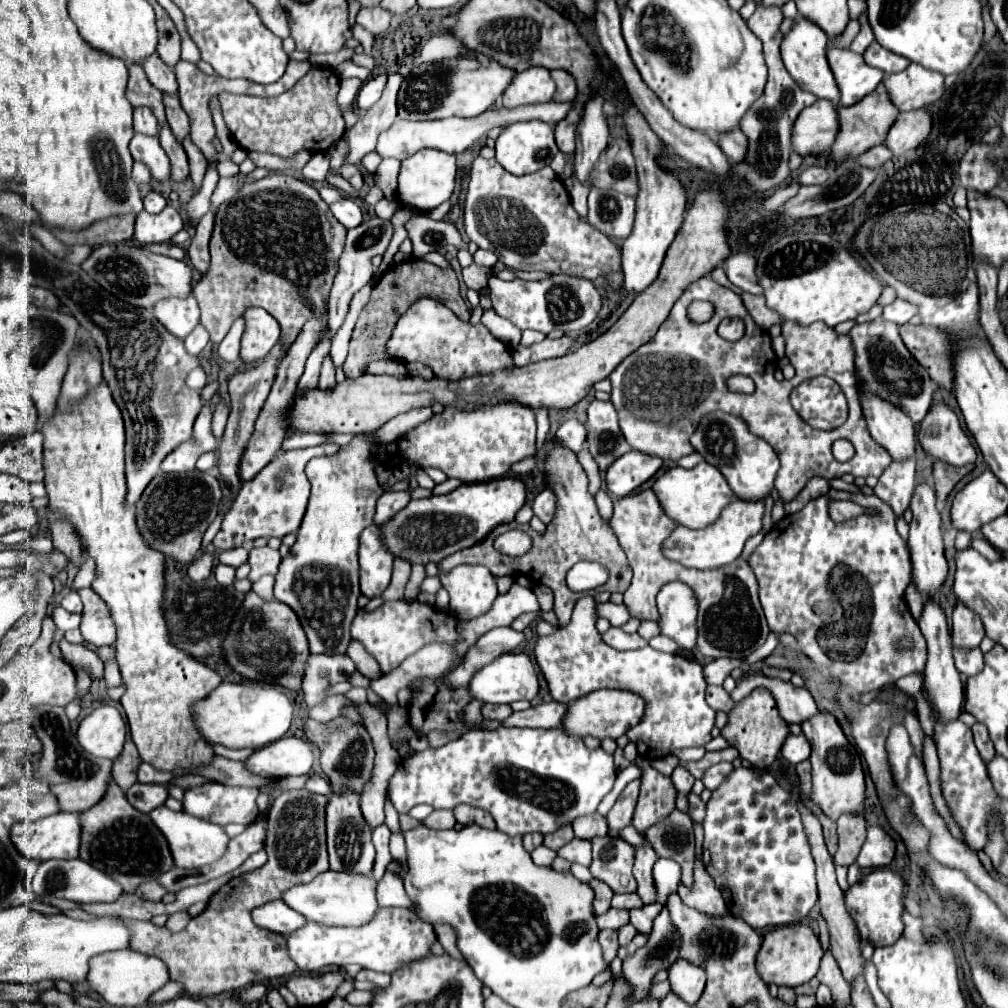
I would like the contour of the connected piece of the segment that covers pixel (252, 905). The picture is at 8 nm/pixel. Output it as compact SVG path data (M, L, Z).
M306 789L282 791L274 799L270 813L268 813L268 839L266 839L268 863L256 871L230 879L224 887L218 889L218 893L214 893L208 907L198 917L192 917L190 925L180 933L170 933L166 927L156 927L150 921L124 919L126 925L132 929L130 947L144 955L154 955L154 957L162 959L170 971L170 979L184 983L184 991L190 995L218 995L218 993L236 991L236 989L244 989L248 985L256 985L262 981L298 973L298 965L292 961L292 957L288 957L286 937L256 927L256 923L252 921L252 909L256 909L268 901L280 899L284 895L284 891L288 891L290 887L294 887L298 883L310 883L318 873L328 869L326 833L324 833L326 801L328 801L328 797L310 793Z

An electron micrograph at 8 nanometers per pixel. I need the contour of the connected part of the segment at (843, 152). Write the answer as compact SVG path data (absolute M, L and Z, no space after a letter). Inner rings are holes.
M880 83L874 93L866 95L862 101L858 101L852 107L838 107L838 117L840 117L840 135L836 137L836 143L832 147L832 159L834 161L846 161L846 159L856 159L862 153L866 153L870 147L884 143L886 133L890 125L898 117L898 109L892 105L888 97L888 89Z

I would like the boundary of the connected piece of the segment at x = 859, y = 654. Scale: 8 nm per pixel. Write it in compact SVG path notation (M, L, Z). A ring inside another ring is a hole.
M830 489L828 495L812 499L804 509L798 513L786 515L778 521L764 537L762 545L748 557L748 565L752 567L758 585L760 585L760 603L764 615L768 619L768 627L772 631L792 633L804 655L810 657L820 669L828 671L830 675L838 677L844 685L848 685L854 693L862 695L872 689L880 689L886 683L896 683L900 677L910 675L914 671L924 671L926 665L926 641L920 633L918 623L908 613L904 591L910 585L910 553L906 541L896 531L896 515L884 501L876 495L854 495L848 491ZM832 501L854 501L862 507L876 507L880 511L878 517L860 515L848 521L836 523L828 515L828 505ZM852 573L862 575L864 583L852 583ZM836 599L832 611L826 613L824 619L824 601ZM890 633L904 633L910 635L914 641L912 651L896 651L892 645L894 635Z

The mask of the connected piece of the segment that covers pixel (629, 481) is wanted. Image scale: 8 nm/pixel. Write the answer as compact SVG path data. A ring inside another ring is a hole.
M630 451L616 459L606 471L606 489L612 499L628 497L662 467L660 457Z

